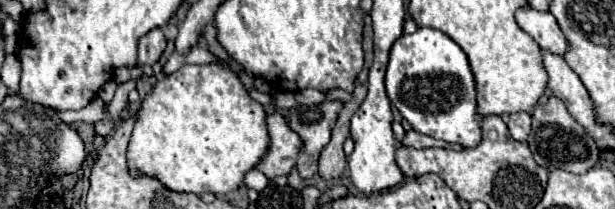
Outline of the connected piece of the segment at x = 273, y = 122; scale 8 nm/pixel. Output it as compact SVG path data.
M280 112L268 116L268 134L272 138L272 144L268 148L268 154L256 168L266 174L266 178L288 176L296 166L302 138L288 126L286 118Z

